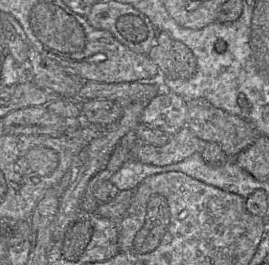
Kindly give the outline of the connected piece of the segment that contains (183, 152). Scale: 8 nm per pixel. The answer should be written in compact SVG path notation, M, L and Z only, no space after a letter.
M183 127L162 146L136 142L130 151L130 160L154 166L166 166L200 152L205 144L206 142L199 139L188 127Z

